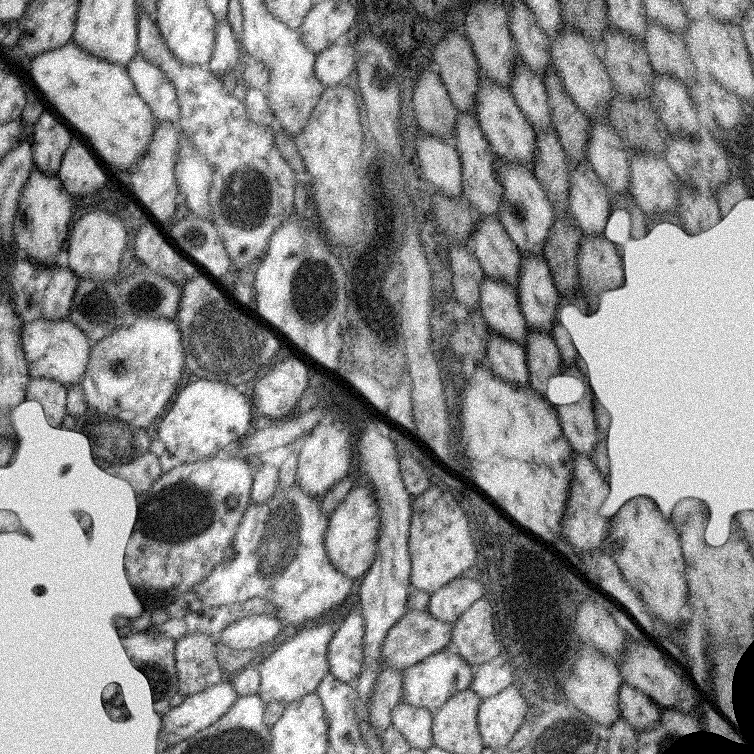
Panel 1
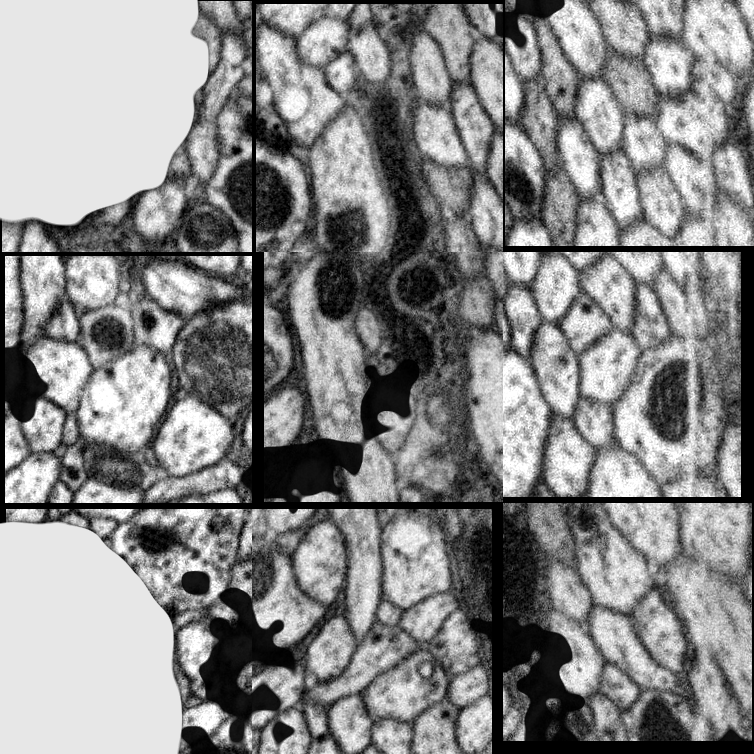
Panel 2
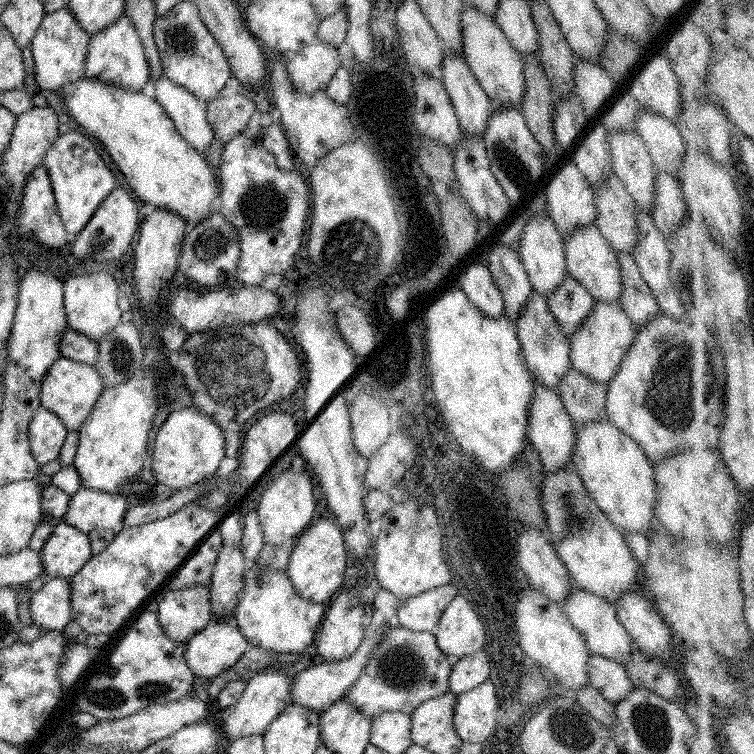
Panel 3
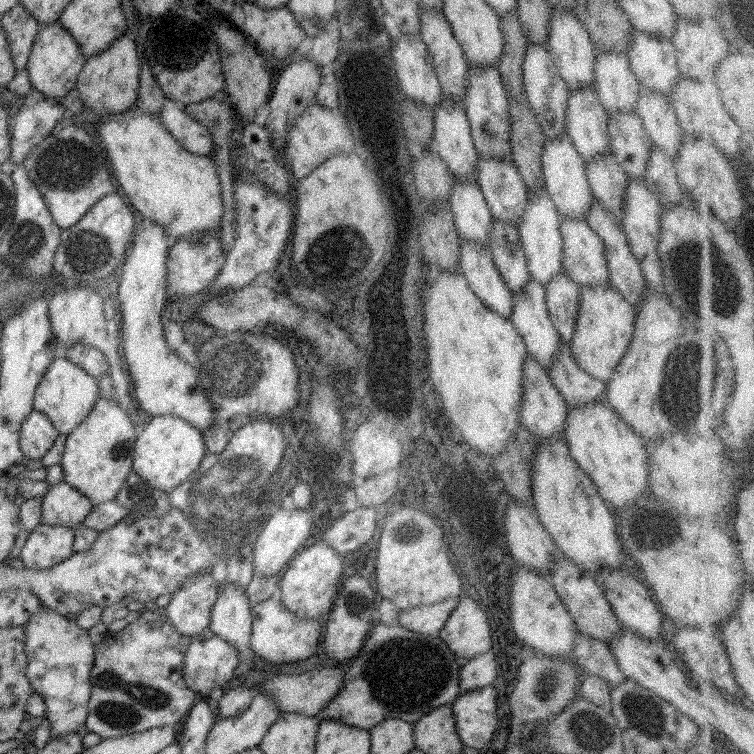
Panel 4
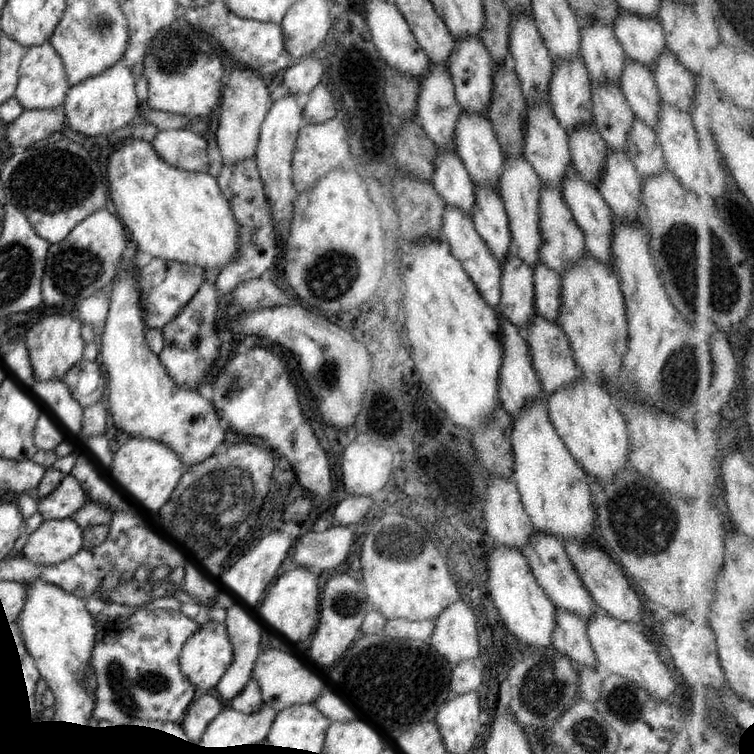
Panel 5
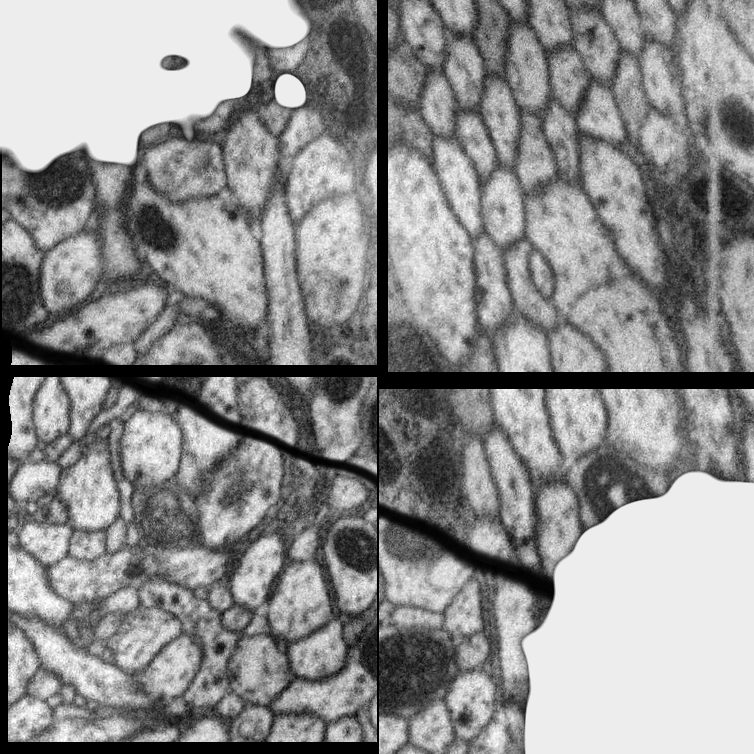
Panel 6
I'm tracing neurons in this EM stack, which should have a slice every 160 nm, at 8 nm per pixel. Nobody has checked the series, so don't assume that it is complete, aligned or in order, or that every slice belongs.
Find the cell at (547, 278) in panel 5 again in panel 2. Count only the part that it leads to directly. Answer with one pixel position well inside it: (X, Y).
(584, 325)

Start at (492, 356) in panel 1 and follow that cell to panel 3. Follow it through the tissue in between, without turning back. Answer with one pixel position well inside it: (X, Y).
(474, 278)

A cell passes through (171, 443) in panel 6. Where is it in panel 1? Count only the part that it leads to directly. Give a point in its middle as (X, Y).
(206, 416)

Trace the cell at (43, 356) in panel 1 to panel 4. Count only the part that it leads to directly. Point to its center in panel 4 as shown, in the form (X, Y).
(65, 394)

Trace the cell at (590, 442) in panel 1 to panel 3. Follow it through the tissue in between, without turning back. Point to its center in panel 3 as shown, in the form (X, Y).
(546, 348)

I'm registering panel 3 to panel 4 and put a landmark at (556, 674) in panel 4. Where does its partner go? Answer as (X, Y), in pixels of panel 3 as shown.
(551, 670)

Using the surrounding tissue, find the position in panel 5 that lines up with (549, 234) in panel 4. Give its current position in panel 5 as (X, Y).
(547, 237)

